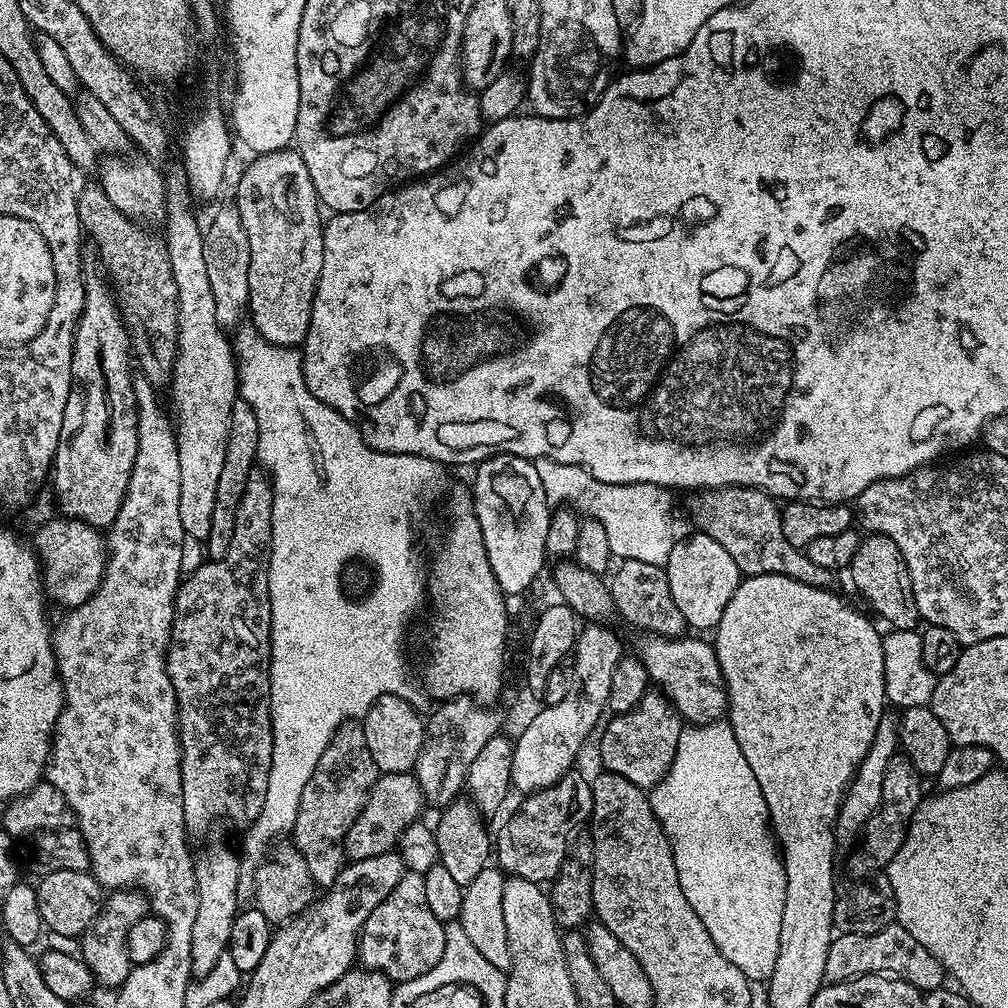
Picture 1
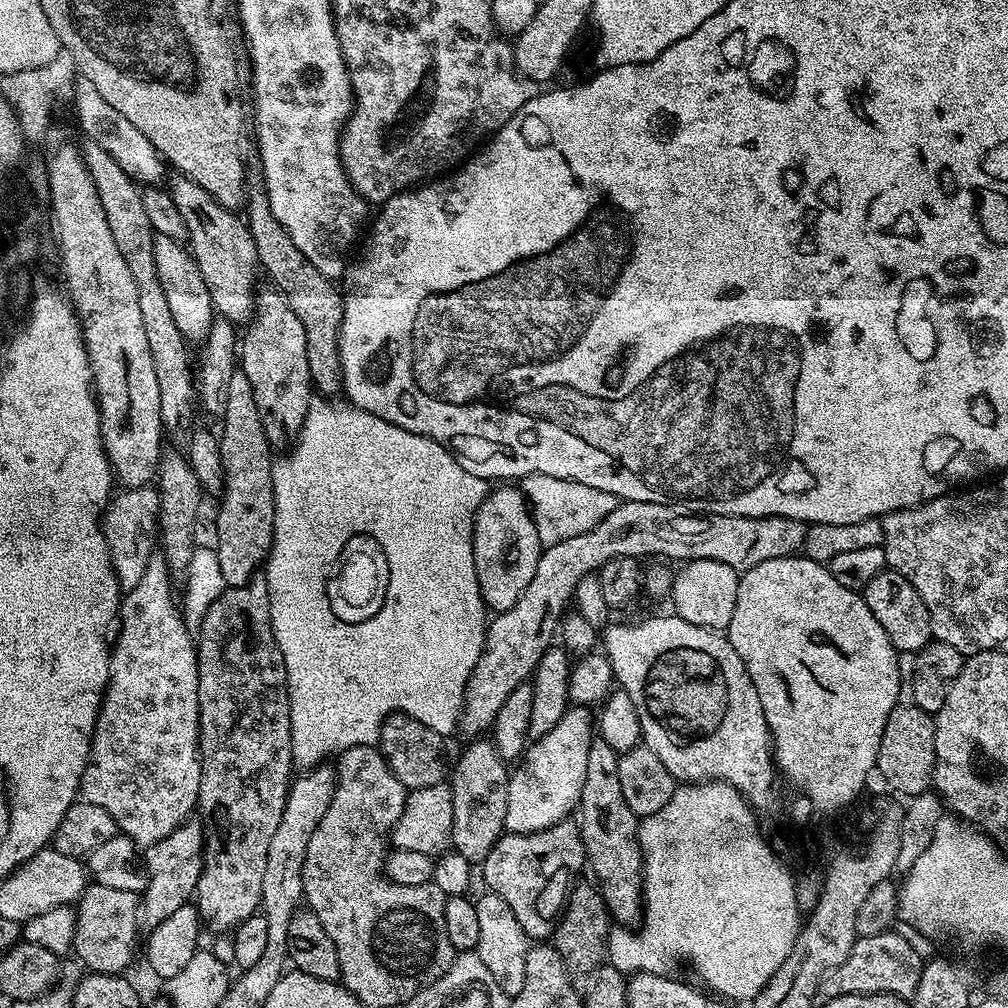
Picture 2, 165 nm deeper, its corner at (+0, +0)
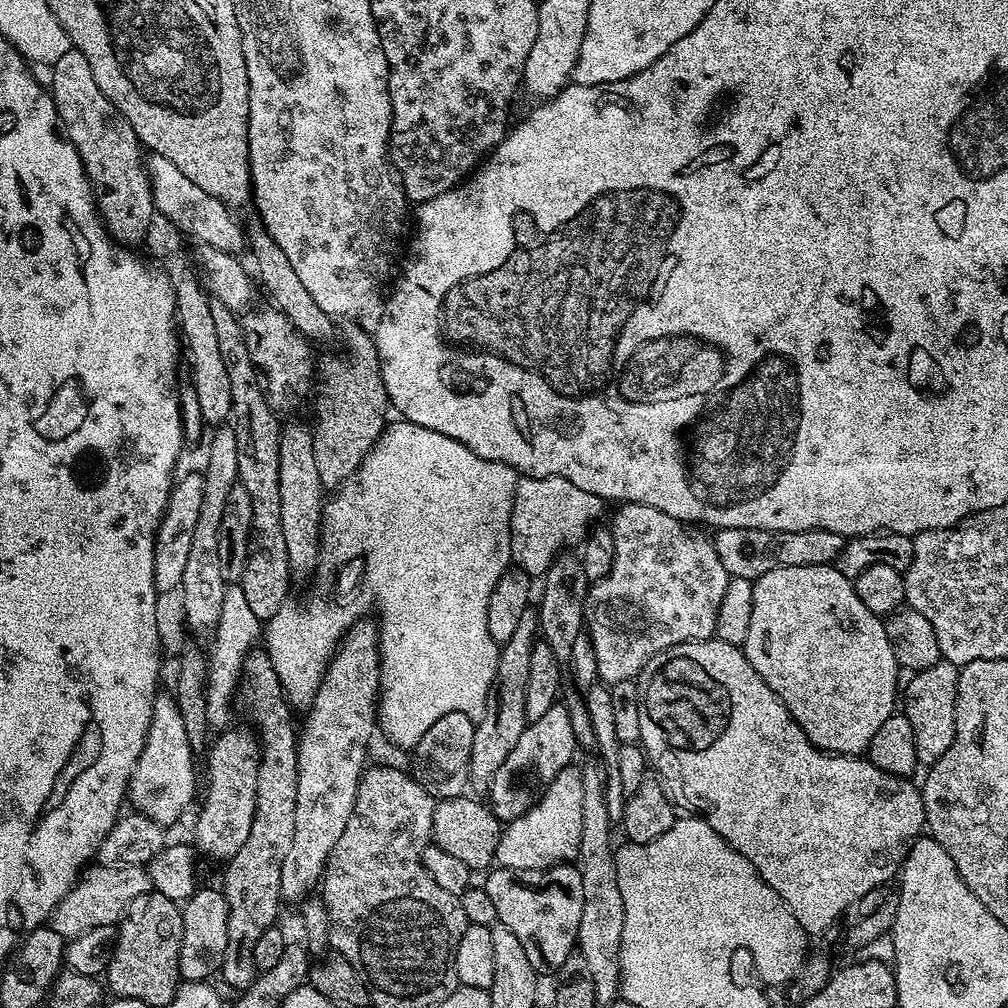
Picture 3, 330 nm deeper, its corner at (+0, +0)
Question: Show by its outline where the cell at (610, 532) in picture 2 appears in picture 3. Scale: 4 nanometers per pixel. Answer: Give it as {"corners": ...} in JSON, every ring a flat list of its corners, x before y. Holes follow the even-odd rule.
{"corners":[[721,528,715,533,714,543,718,558,726,566,729,577,741,576,755,581,770,570,786,566,822,566,832,564,842,550,845,537,834,530,758,530,757,528]]}

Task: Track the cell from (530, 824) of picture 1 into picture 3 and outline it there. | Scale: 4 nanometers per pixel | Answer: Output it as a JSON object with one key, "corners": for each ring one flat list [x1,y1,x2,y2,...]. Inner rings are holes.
{"corners":[[572,862,555,864,524,879,510,868,496,866,485,876,488,877,482,881,482,887,490,902,494,902,497,921,522,941,529,956,541,956,552,970,560,969,578,948,576,939,584,901,579,867]]}

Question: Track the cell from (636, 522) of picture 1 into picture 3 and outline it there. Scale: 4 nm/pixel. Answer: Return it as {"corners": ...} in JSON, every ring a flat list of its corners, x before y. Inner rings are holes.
{"corners":[[521,477,511,511,513,561,529,577,541,577,560,552,570,546,568,544,579,543,587,535,588,529,598,520,602,507,604,501,600,496,579,489,568,479]]}

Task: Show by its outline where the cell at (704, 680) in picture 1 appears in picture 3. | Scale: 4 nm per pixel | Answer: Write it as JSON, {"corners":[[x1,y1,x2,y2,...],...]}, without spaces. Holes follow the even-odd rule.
{"corners":[[715,638,710,640,691,640,675,644,672,648,651,656,646,666,635,677,636,689,640,695,640,739,651,767,657,768,659,779,662,781,673,805,681,813,705,820,738,854,742,854,758,870,763,878,777,894,786,902,786,906,798,918,804,931,809,934,824,932,847,908,855,909,864,894,875,888,883,889,888,879,893,879,892,855,896,848,903,849,905,845,921,835,925,827,924,797,921,789,911,783,911,779,895,776,876,768,866,758,860,756,841,756,835,752,823,752,815,748,806,738,802,726,794,720,786,710,786,706,766,686,766,682,750,666,744,657,743,647,727,644]]}

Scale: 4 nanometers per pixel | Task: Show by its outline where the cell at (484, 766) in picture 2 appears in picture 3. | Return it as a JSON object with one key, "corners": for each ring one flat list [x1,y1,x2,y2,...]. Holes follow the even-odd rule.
{"corners":[[529,606,522,614,518,626,500,650,496,680,488,694,488,709,481,720,475,721,474,746,470,750,468,774,473,785,488,786,502,762,510,755,510,750,518,742,525,727,529,724,526,714,526,686,529,677,531,648,538,641,540,618,535,607]]}

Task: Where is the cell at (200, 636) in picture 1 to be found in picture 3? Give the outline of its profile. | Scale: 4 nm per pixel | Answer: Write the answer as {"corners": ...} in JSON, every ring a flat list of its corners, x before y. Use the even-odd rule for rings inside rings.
{"corners":[[253,647,244,659,243,673,238,687,238,708,245,712,252,721,251,727,258,733,262,745,260,749,260,769,258,770,258,790,256,791,256,813,254,826,250,826,250,838,246,838,242,850,234,854,227,861,224,872,222,891,228,903,228,925,226,926,226,958,222,962,218,973,219,979,224,979,235,990,243,990,251,986,256,980,258,969,254,962,254,946,266,930,270,930,276,923,276,915,280,912,282,897,282,862,286,853,290,851,290,842,294,842,294,806,296,805,296,775,298,774,298,758,296,745,298,743,297,729,292,729,293,709,288,697,284,694,284,687,280,684,278,674,274,674,274,666,270,662,267,651,263,647]]}

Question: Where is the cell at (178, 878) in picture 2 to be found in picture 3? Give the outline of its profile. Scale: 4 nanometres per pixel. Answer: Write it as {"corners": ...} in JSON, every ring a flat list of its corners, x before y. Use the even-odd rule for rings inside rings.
{"corners":[[229,727,211,741,207,749,208,789,203,789,200,817,196,820,194,847,201,857,227,862,238,850,242,850,246,838,250,838,250,826,254,826,256,791,260,769,260,749,257,733,251,727]]}

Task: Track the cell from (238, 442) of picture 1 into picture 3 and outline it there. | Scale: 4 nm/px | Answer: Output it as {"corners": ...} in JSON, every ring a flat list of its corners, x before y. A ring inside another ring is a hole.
{"corners":[[215,299,212,300,210,310,214,313,214,327,218,329,218,350,230,377,231,419,234,421,238,442,238,482,246,494,250,494,250,502,254,502,248,561,238,584,246,596,251,613,256,614,261,622,267,622,274,614,278,614,278,610,289,599,288,584,292,580,292,568,286,554,286,538,282,534,282,502,278,494,278,442,282,424,276,421,277,409,268,402,260,371,254,362,250,362,250,350,246,350,241,317]]}

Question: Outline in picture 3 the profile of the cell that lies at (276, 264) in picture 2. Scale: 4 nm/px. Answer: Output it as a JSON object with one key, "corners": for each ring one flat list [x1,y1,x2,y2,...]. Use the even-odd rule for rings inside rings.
{"corners":[[352,322,347,325,348,329,344,332,344,344,348,347,349,356,324,356,319,357,318,363,315,365,314,372,318,377,318,384,320,380,320,393,316,396,316,424,314,423,314,431,312,433,312,441,314,442,314,462,318,462,318,470,320,471,320,480,324,483,325,489,335,490,349,479,357,470,360,469,360,463,366,458,369,450,376,445,376,439,384,433,386,425,389,423,390,415,390,401,386,394,386,386,384,380,380,376,380,355,376,349,376,342,373,333,369,329,361,328,359,324]]}

